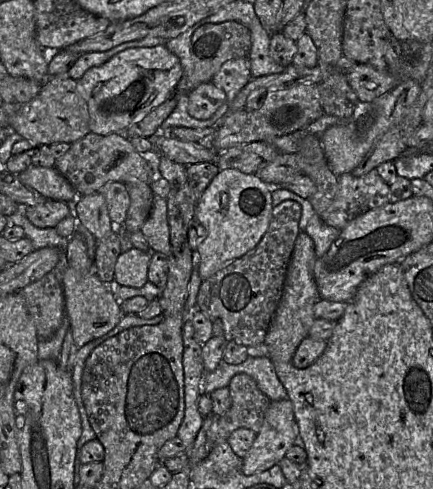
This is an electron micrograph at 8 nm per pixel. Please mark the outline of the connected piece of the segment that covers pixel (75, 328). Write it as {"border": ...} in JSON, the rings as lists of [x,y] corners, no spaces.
{"border":[[[68,266],[62,274],[61,284],[65,296],[65,313],[78,348],[111,331],[124,315],[121,303],[94,272],[82,274]]]}

